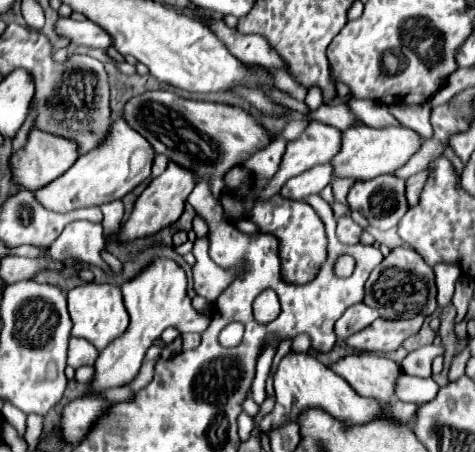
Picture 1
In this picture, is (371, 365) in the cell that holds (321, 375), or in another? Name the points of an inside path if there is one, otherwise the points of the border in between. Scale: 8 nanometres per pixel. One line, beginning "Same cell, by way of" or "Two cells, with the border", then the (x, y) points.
Two cells, with the border (331, 367), (360, 396), (377, 399), (379, 402)

